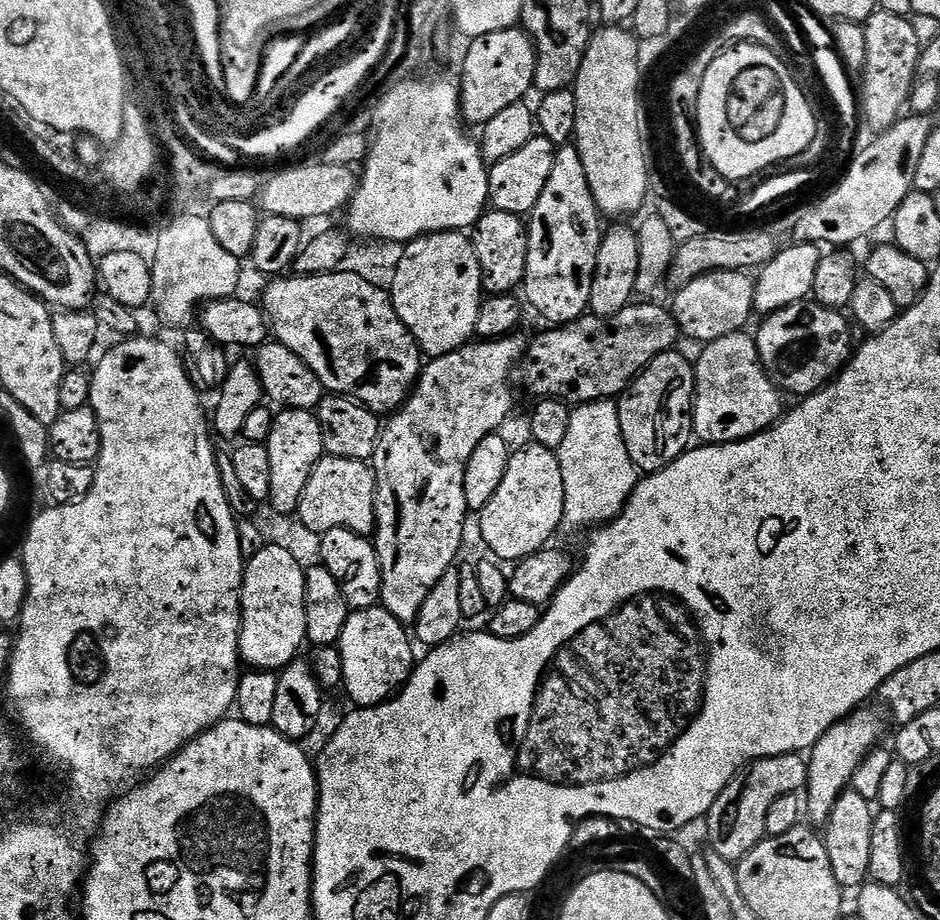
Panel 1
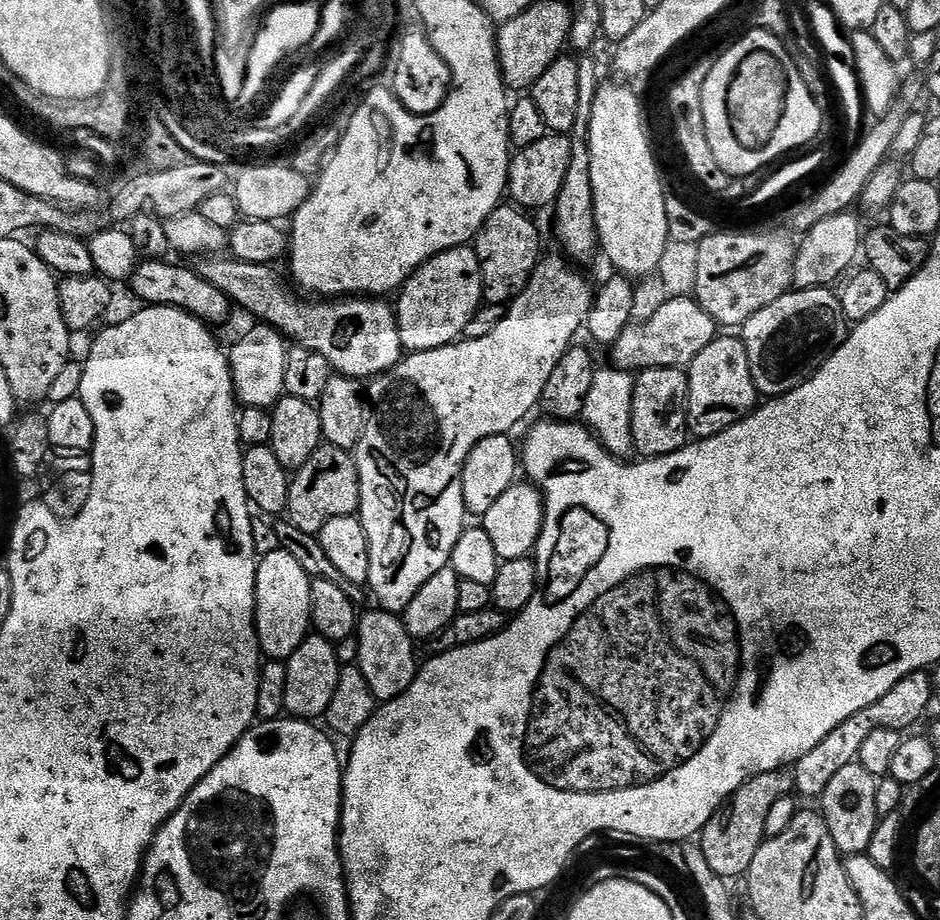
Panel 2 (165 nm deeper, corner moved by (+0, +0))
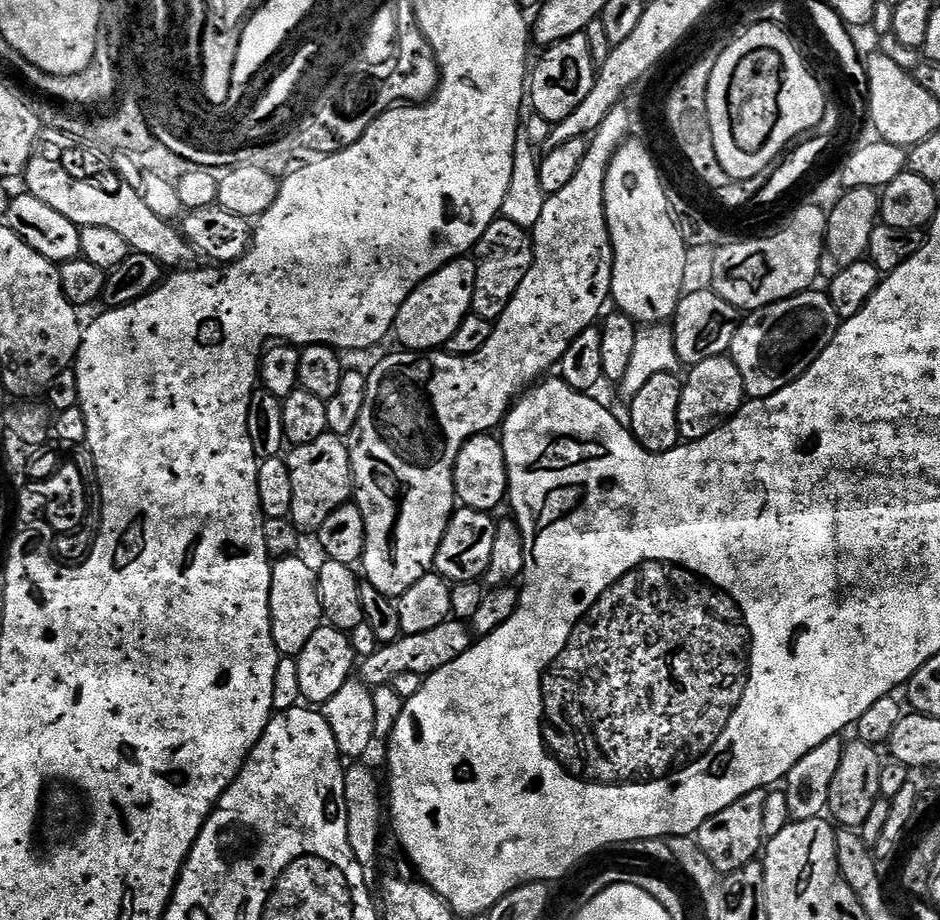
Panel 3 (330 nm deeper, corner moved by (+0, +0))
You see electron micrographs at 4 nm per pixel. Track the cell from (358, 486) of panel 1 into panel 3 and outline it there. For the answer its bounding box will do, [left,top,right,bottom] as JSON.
[286,431,353,533]

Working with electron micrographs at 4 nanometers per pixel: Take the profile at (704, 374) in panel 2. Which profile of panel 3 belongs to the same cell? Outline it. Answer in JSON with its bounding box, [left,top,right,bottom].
[678,354,746,442]

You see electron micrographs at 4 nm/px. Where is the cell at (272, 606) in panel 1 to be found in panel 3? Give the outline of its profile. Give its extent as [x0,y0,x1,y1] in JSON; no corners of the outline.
[270,555,324,656]

